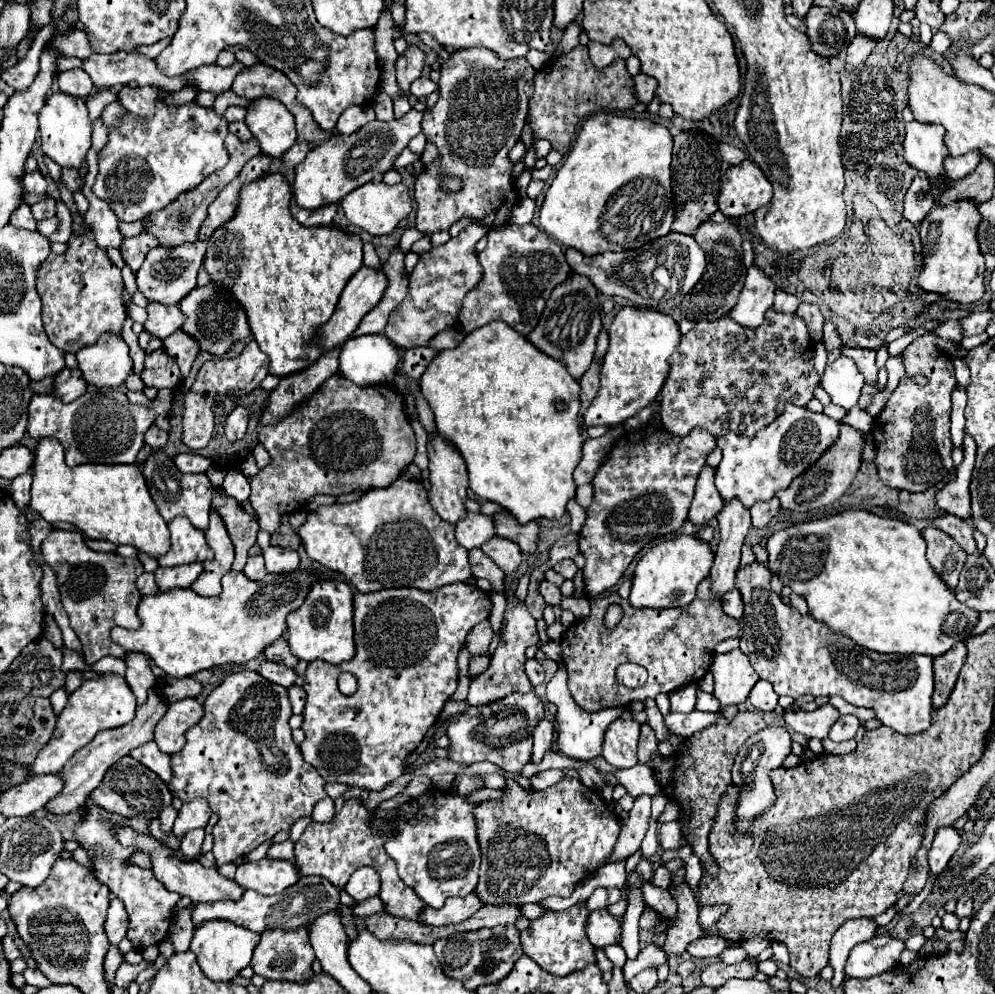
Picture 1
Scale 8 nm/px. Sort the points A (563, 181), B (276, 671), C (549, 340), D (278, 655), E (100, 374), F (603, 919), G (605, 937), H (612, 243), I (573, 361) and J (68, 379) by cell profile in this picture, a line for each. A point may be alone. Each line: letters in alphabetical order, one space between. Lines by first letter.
A H
B
C I
D
E
F G
J

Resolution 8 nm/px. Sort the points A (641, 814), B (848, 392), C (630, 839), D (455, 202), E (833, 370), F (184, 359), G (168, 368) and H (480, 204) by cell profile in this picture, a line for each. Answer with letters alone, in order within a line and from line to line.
A C
B E
D H
F
G

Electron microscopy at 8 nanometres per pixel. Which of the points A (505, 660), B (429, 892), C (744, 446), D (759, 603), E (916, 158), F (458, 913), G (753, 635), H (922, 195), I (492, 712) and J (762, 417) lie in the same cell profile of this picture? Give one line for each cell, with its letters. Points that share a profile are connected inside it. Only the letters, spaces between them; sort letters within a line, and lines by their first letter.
A
B
C
D G
E
F
H
I
J

